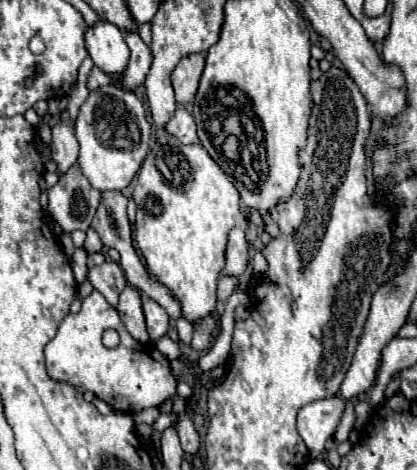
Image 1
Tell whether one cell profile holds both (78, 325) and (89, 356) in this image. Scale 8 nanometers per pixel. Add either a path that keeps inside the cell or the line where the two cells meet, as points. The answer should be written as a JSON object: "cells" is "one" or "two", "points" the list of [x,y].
{"cells":"one","points":[[87,322],[92,332],[87,346]]}

